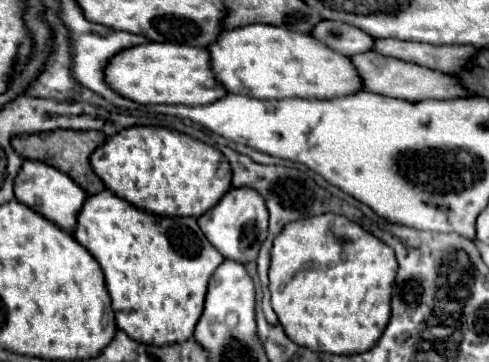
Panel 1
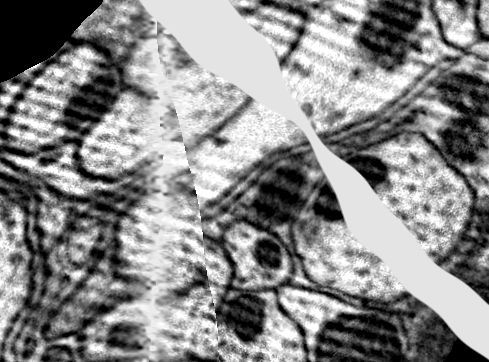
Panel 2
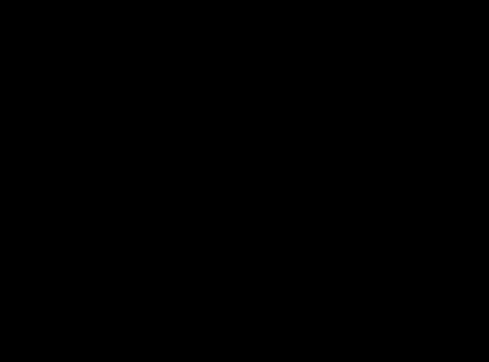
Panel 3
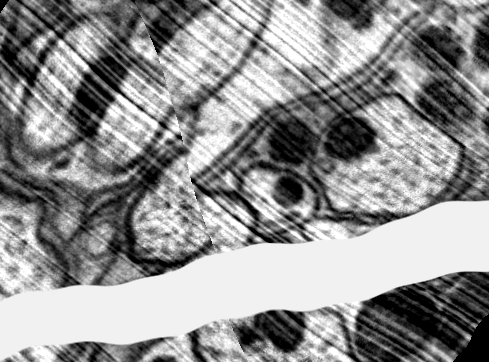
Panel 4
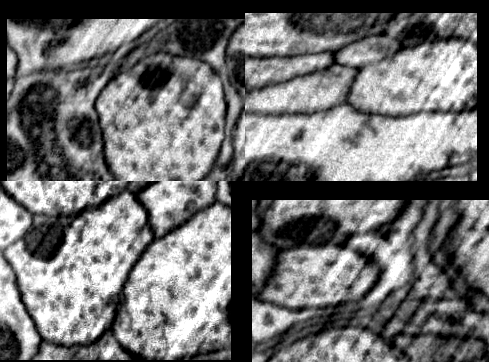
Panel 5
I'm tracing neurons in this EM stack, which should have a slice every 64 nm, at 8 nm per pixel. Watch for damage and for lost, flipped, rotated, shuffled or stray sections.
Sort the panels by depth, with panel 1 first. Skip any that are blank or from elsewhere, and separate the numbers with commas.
1, 5, 2, 4

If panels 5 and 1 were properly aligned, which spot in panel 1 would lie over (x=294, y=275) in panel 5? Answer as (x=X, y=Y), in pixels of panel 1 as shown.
(x=201, y=76)

